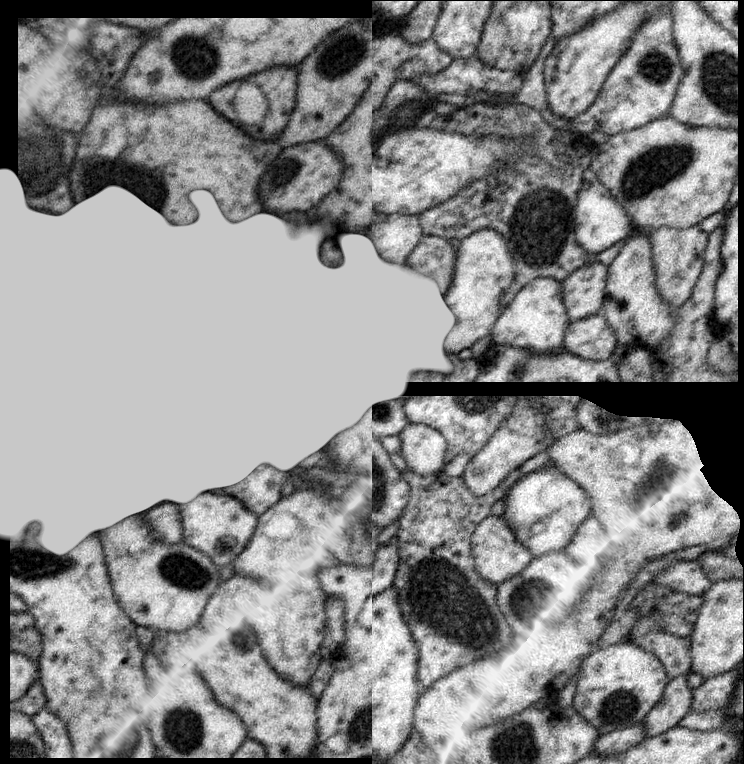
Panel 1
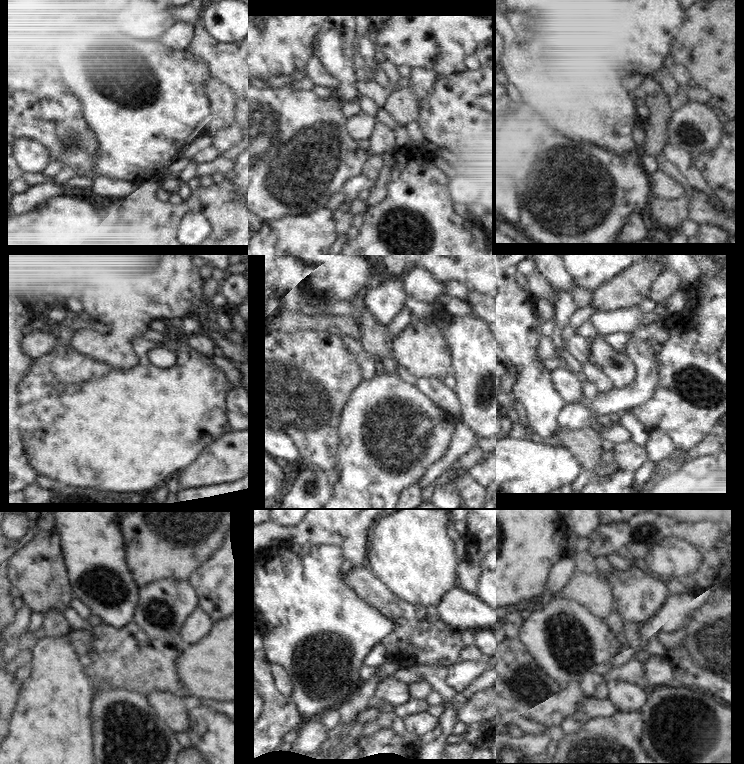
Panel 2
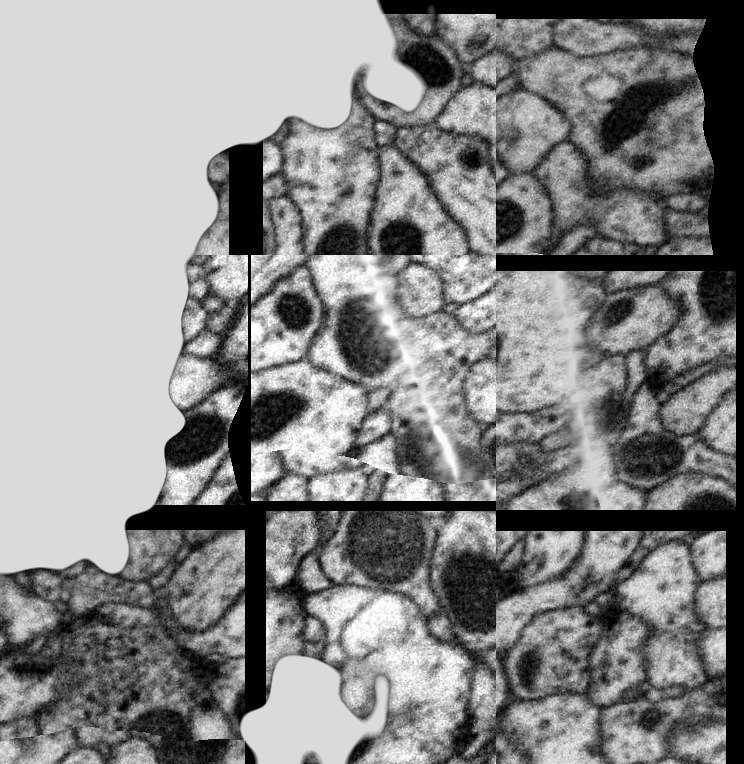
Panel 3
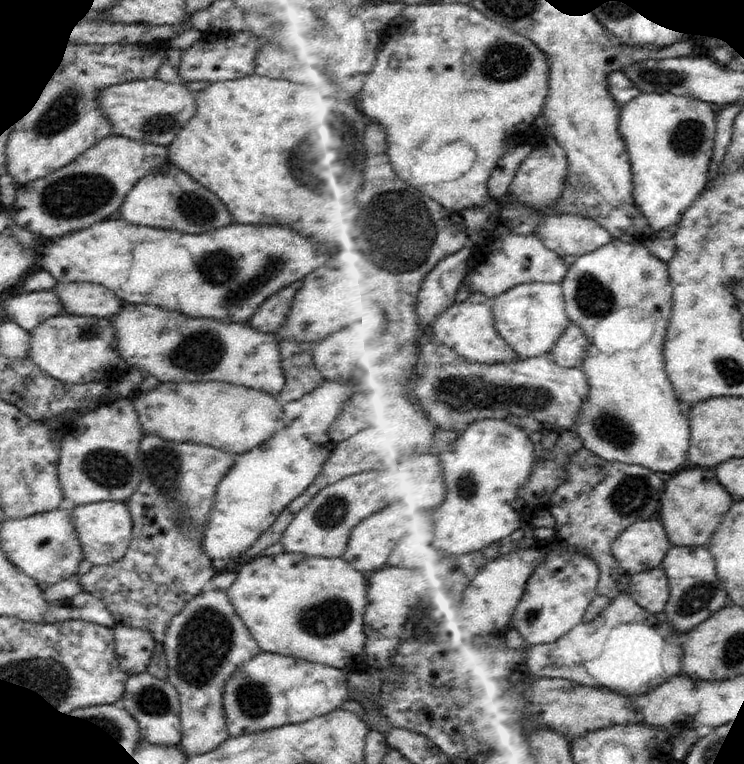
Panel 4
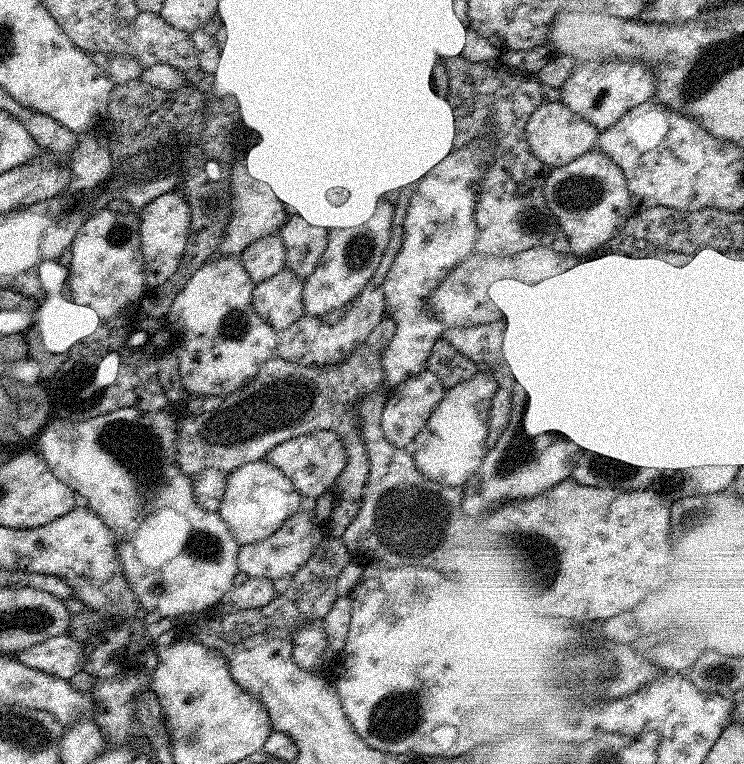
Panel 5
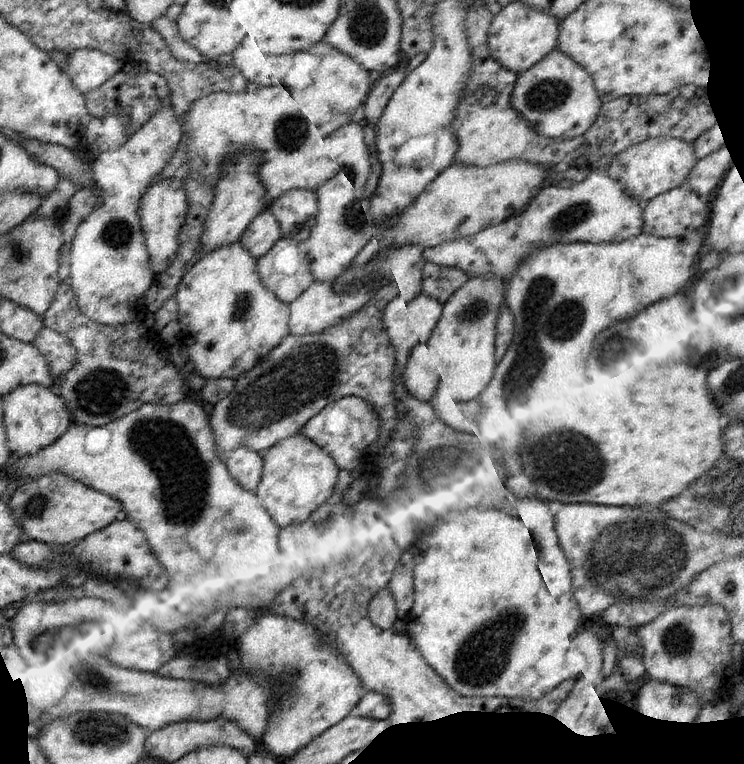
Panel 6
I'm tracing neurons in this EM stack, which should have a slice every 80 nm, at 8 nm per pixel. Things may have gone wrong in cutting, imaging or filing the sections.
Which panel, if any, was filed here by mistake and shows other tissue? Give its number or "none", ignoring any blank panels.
2

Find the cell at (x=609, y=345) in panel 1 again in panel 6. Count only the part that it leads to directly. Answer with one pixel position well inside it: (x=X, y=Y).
(x=284, y=270)

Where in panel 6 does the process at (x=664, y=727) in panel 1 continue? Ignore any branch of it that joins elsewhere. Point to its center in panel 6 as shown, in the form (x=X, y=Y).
(x=708, y=173)

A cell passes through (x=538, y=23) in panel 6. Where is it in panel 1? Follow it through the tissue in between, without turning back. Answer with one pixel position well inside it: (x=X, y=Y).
(x=498, y=556)

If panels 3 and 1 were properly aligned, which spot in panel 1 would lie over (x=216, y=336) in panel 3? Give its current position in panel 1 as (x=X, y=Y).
(x=712, y=710)

